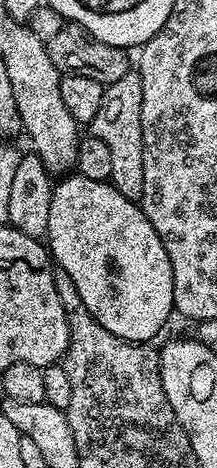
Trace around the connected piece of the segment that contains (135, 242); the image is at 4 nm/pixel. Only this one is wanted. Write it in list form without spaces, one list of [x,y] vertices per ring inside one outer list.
[[[76,173],[61,182],[53,188],[47,232],[47,246],[54,264],[60,270],[62,267],[66,277],[73,282],[82,305],[89,310],[86,311],[88,318],[103,325],[107,333],[115,333],[115,337],[123,337],[132,343],[153,341],[164,329],[169,315],[174,314],[173,270],[159,233],[155,233],[140,206],[134,200],[123,197],[112,183],[87,181],[87,177]]]

